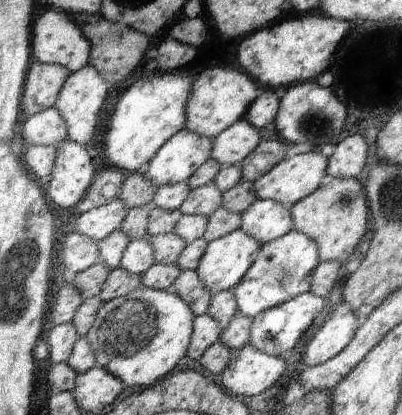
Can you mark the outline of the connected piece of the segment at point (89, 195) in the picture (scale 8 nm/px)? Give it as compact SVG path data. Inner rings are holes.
M114 166L112 169L102 169L100 173L94 175L94 183L86 189L83 199L88 199L95 208L109 204L121 193L127 175Z

